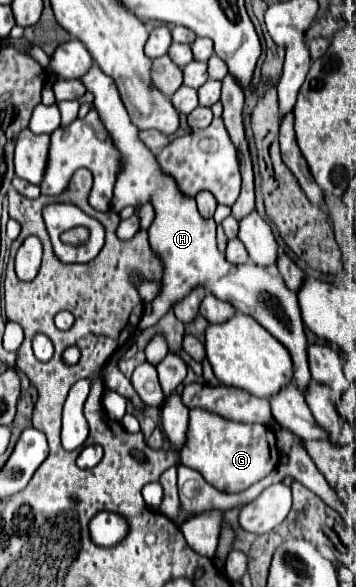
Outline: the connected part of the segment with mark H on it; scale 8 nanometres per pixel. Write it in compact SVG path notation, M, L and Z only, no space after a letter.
M94 65L80 81L86 85L90 93L94 93L94 107L98 109L100 119L108 129L108 133L112 135L112 143L116 143L116 149L120 153L120 173L114 187L112 209L120 211L128 205L138 207L146 203L154 207L154 221L148 229L148 239L156 257L164 261L164 277L162 277L162 289L158 297L152 301L154 311L152 315L144 315L140 319L140 329L156 325L160 317L164 317L180 299L186 297L186 293L190 293L200 285L220 301L230 303L236 311L256 319L268 333L272 333L290 351L294 363L294 381L304 391L306 385L310 383L310 371L306 359L304 323L300 317L296 293L292 293L284 285L284 279L276 273L276 269L264 269L264 265L252 265L252 263L232 265L218 249L216 221L200 217L200 211L196 209L196 199L184 197L184 193L180 193L176 181L172 181L172 177L168 177L168 173L164 173L156 165L156 155L140 141L138 137L140 129L132 125L114 81L108 75L104 75L98 65Z

